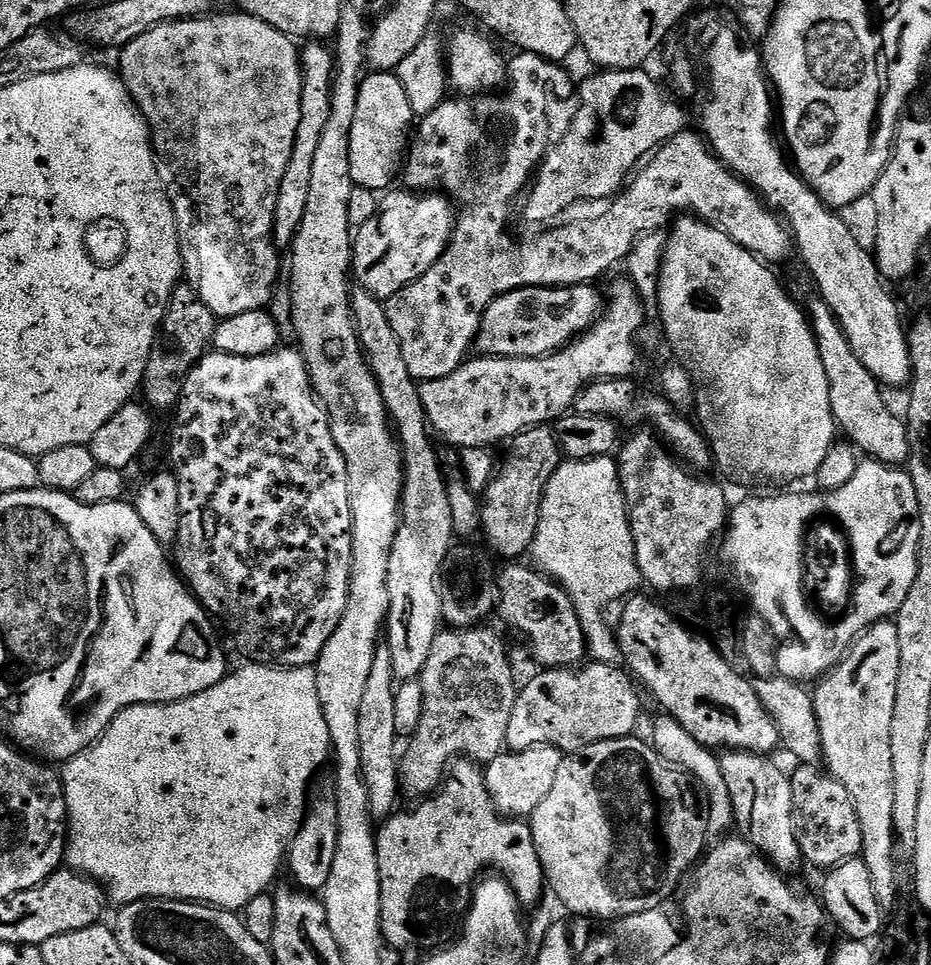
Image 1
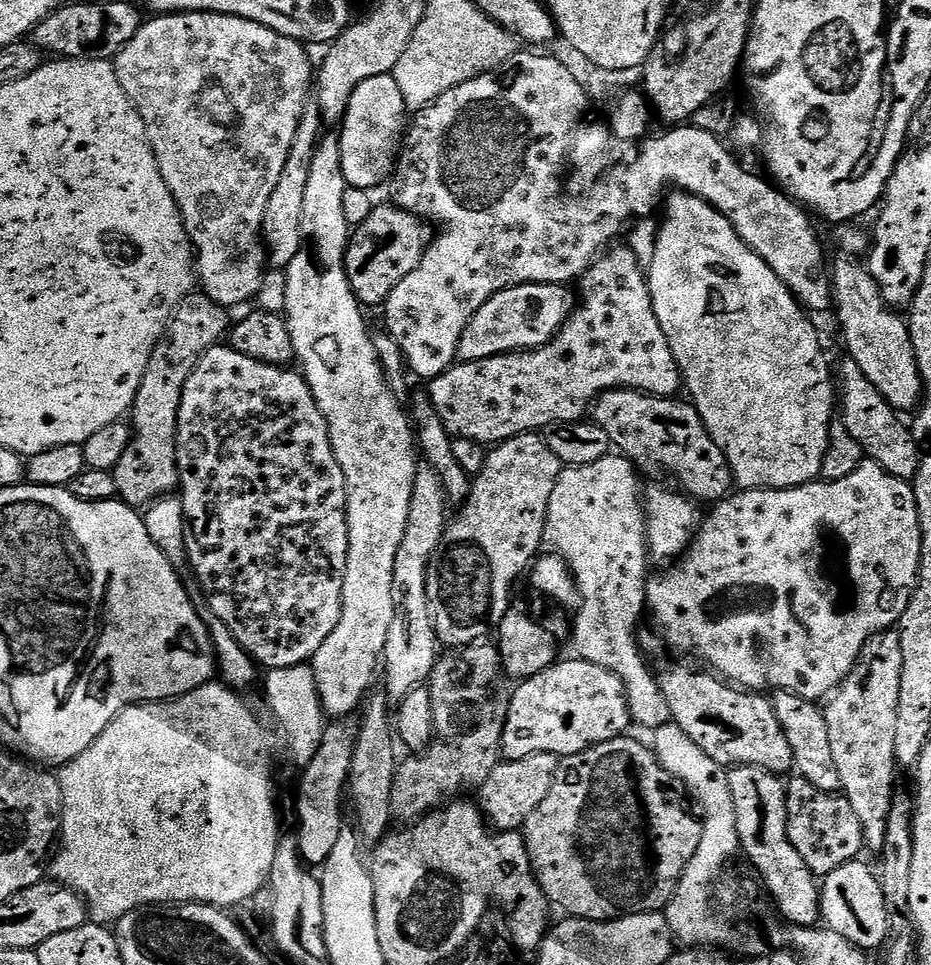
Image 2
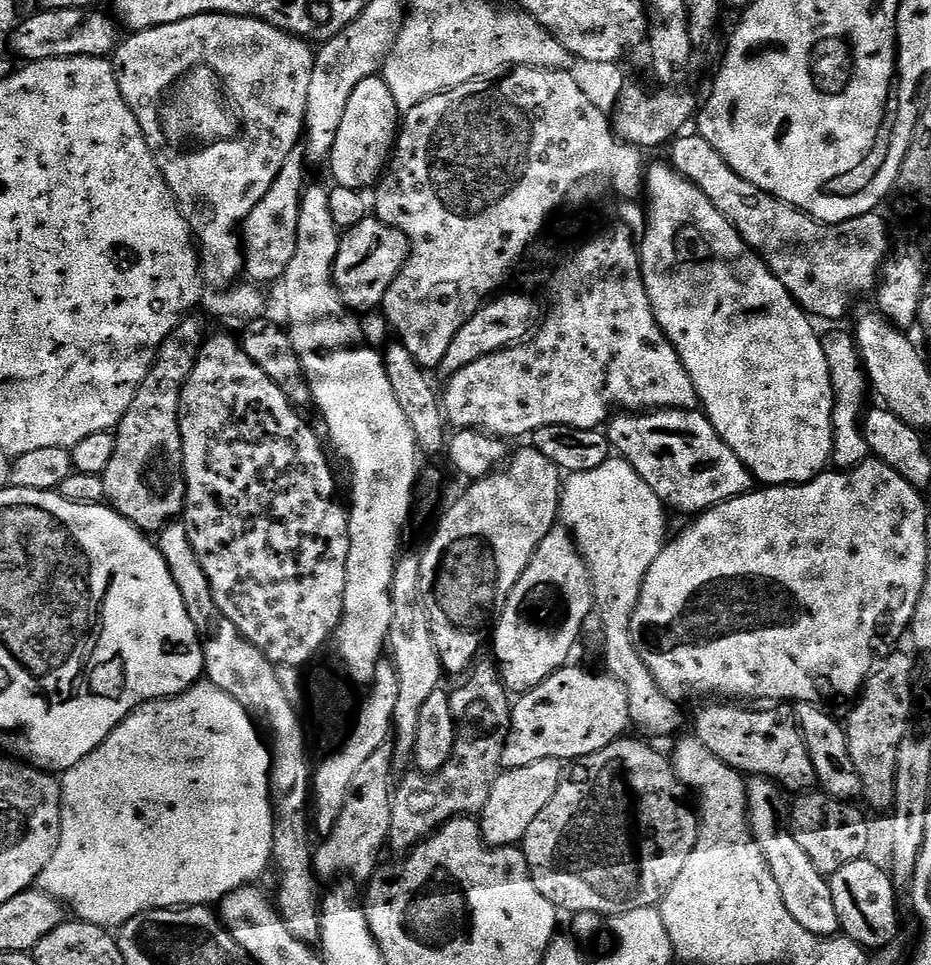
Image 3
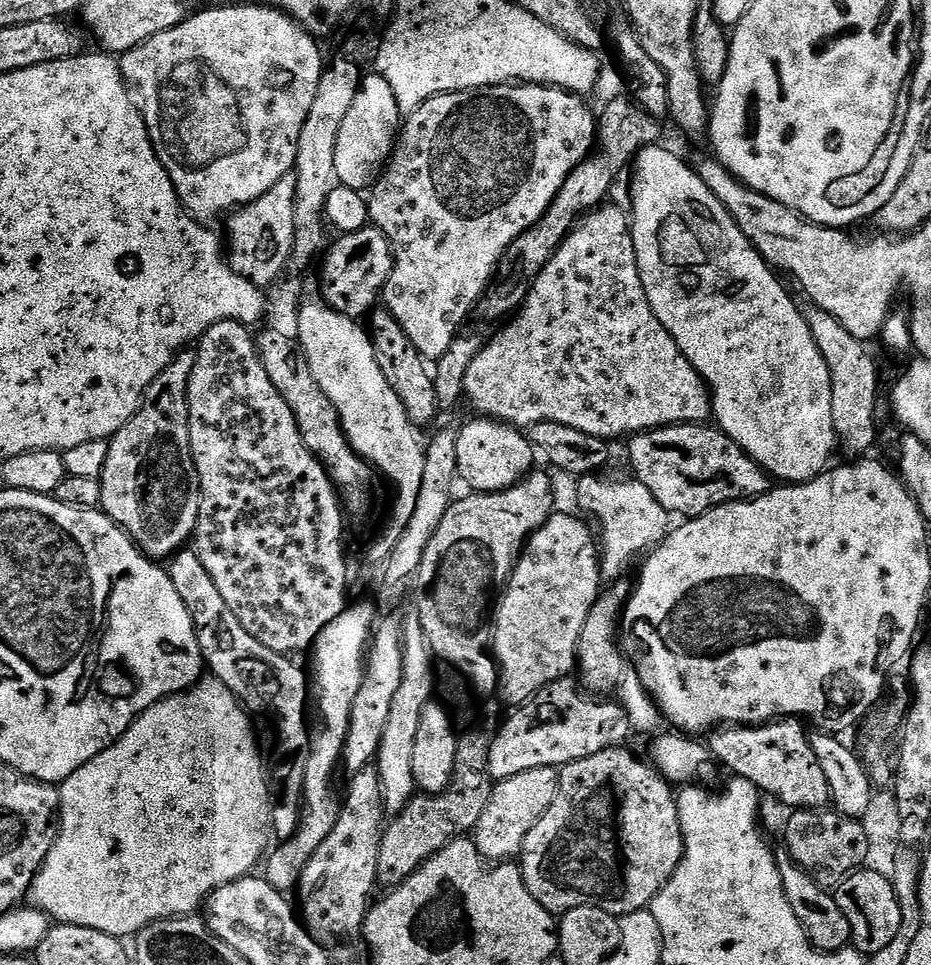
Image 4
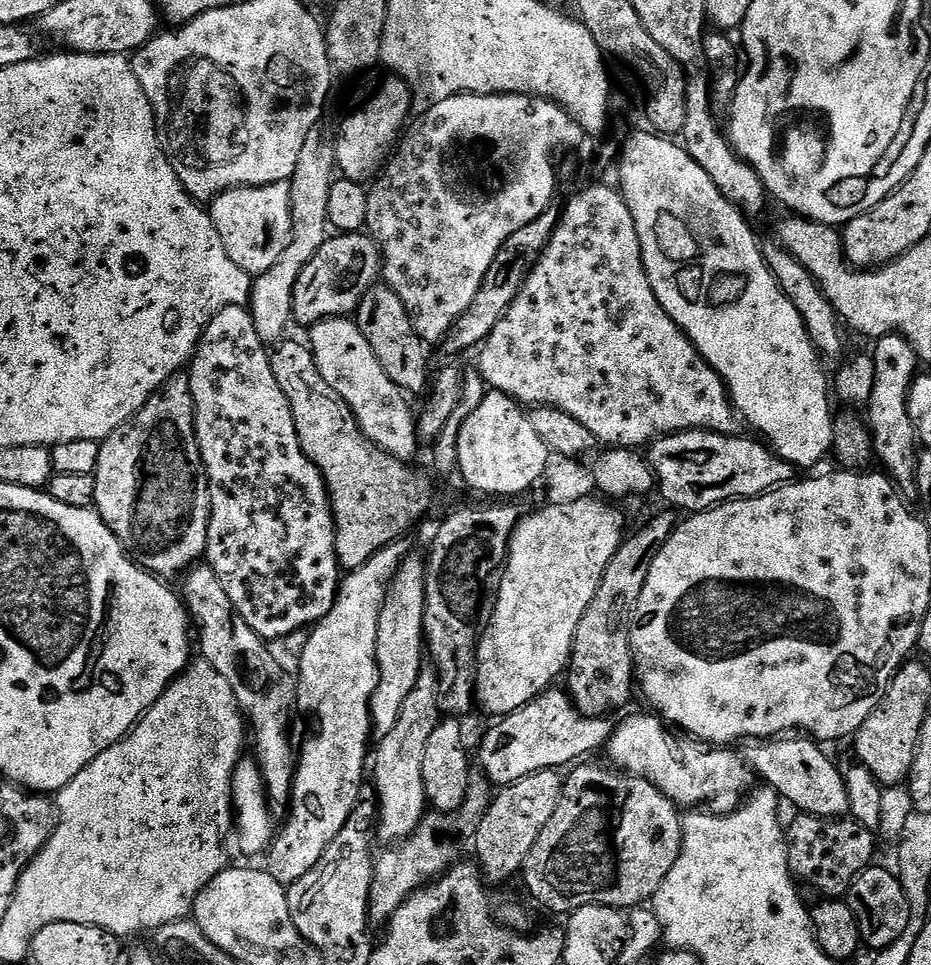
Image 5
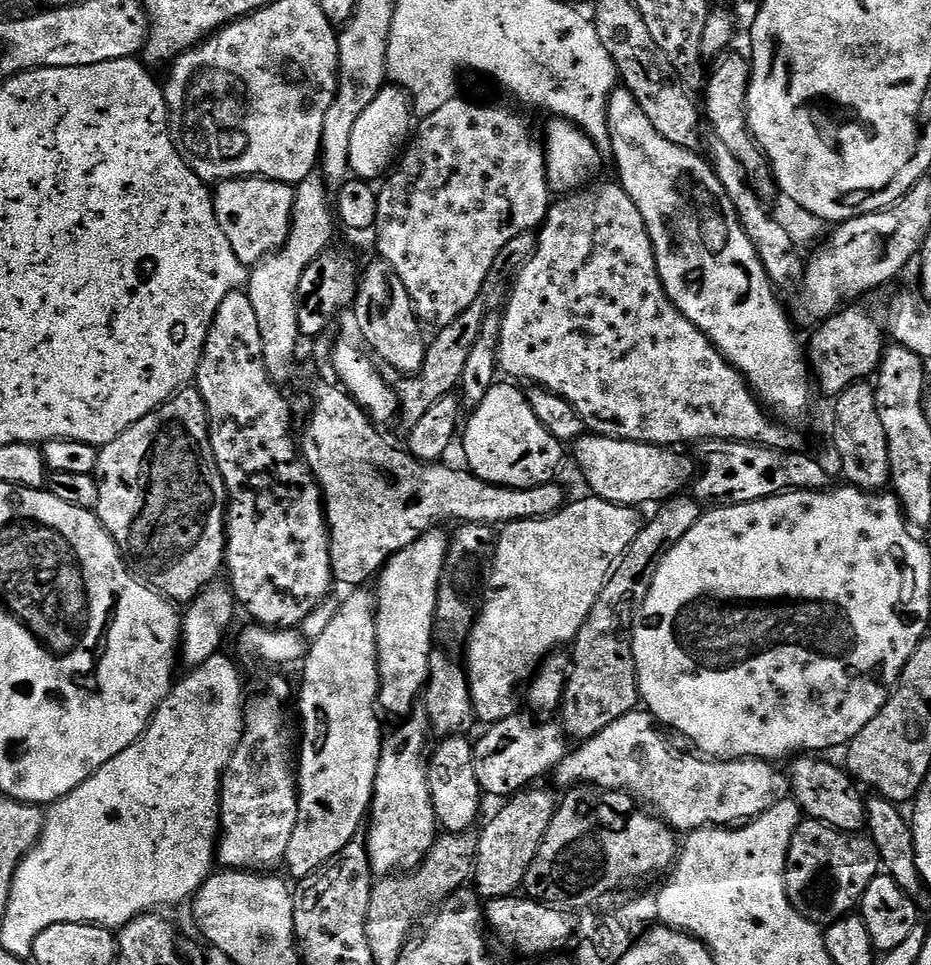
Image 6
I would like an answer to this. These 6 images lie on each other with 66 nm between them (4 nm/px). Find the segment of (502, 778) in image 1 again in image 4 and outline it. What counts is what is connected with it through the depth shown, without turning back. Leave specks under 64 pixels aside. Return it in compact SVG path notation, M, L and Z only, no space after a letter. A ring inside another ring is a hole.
M538 768L516 774L514 778L499 781L493 787L490 806L486 806L482 818L478 818L474 829L477 850L489 862L508 862L519 857L526 836L542 818L560 793L560 773L555 768Z

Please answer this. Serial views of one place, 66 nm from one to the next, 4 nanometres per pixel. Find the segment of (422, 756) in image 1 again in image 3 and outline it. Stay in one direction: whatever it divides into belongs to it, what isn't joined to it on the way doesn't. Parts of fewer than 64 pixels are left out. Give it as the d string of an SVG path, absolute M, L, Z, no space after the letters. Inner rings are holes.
M477 663L463 677L465 679L448 696L448 705L454 721L454 743L452 755L437 772L431 774L412 770L409 776L399 777L392 794L392 809L390 810L390 834L387 847L393 848L399 854L407 854L416 845L431 836L436 829L441 828L447 820L455 820L457 816L475 817L484 811L490 798L490 790L497 776L502 771L502 750L508 737L508 724L512 720L512 704L510 693L500 680L500 669L495 663Z

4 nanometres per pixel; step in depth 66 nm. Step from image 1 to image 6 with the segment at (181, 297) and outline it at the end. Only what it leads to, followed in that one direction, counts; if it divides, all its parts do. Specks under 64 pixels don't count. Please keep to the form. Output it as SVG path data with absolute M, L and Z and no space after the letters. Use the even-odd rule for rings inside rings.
M194 386L181 388L172 399L161 404L159 408L155 408L150 414L146 414L146 418L134 422L134 426L130 426L122 434L118 434L118 438L114 438L114 442L103 445L99 449L99 453L100 457L94 473L97 483L94 511L101 526L110 534L110 538L116 544L116 548L124 557L128 567L149 588L156 589L169 602L195 600L209 584L217 579L216 571L221 571L224 561L224 537L226 535L226 493L220 472L214 462L212 447L208 441L208 415L206 414L206 406L202 402L202 394Z

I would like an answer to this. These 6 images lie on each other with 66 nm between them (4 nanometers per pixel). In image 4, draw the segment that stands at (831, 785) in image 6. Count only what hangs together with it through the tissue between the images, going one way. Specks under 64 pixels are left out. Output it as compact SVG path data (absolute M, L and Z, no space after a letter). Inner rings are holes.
M781 718L755 726L724 726L711 733L710 752L732 771L733 777L741 776L754 782L754 786L760 789L761 793L780 800L788 805L789 809L823 808L832 799L830 782L827 781L826 773L814 754L810 732L800 724L803 723L796 718Z

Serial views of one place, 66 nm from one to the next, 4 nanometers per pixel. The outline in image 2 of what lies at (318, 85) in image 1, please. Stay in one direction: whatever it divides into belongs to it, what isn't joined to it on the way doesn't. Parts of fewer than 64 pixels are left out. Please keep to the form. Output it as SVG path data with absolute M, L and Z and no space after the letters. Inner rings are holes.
M309 102L304 106L304 113L298 126L298 134L294 138L294 146L290 150L290 158L286 158L286 170L282 170L282 178L278 178L278 186L274 186L274 194L270 194L270 202L264 215L262 239L267 259L279 270L287 269L294 254L300 249L300 227L302 226L302 202L306 195L306 181L310 179L310 162L316 153L318 137L322 132L320 105Z

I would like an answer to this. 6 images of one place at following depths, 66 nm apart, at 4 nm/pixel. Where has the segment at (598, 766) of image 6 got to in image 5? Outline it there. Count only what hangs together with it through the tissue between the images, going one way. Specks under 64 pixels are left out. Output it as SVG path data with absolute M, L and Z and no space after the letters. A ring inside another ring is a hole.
M651 715L632 716L615 725L606 745L606 753L613 760L609 761L619 771L651 782L677 809L696 810L710 806L718 816L735 812L754 788L754 773L748 767L747 759L728 746L709 746L695 738L675 740L667 732L669 729L662 723L661 717Z

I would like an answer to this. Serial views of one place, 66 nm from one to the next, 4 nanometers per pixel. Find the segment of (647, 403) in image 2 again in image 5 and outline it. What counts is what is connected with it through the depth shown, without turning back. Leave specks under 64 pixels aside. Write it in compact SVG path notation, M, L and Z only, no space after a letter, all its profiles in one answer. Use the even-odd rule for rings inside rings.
M693 430L653 440L646 459L656 475L658 493L668 503L665 505L684 514L695 514L731 500L764 496L797 479L798 469L780 459L767 443L756 438L747 440L740 435Z

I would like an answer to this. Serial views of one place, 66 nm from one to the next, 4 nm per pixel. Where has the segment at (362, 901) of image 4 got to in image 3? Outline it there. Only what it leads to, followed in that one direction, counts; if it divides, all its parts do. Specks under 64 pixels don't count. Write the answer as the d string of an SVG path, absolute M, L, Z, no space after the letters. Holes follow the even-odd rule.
M387 751L375 752L362 766L358 766L358 774L350 778L350 786L346 794L346 803L342 806L342 814L338 814L338 822L334 830L323 837L324 845L314 852L314 867L317 877L336 876L339 872L352 872L353 881L367 882L376 875L380 860L380 851L385 851L390 834L390 810L392 809L392 794L394 791L394 776L392 780L392 760Z

